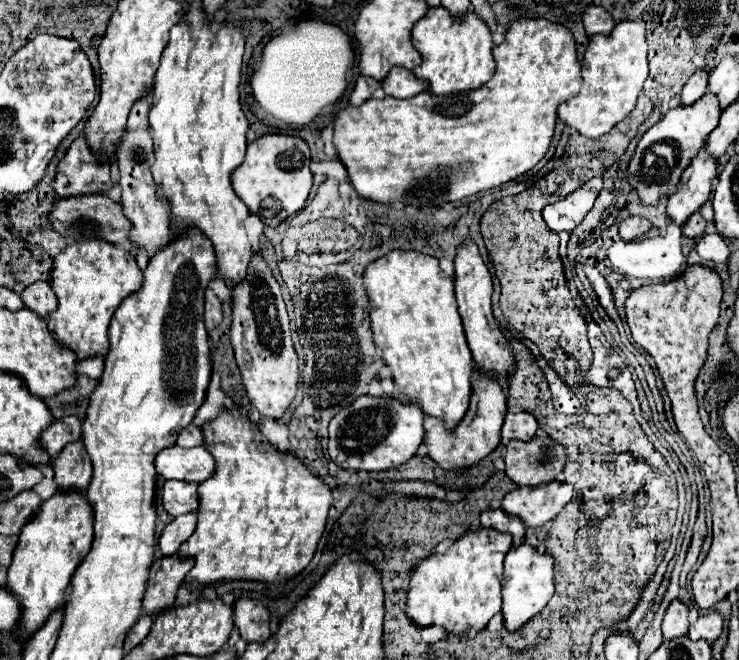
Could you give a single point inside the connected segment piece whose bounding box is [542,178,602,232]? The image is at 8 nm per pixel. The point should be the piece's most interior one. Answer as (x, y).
(568, 213)

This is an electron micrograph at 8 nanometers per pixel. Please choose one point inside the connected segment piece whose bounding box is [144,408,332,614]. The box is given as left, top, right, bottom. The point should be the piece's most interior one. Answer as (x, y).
(261, 515)

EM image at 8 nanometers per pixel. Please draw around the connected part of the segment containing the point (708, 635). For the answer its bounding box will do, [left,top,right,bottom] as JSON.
[688,612,722,644]

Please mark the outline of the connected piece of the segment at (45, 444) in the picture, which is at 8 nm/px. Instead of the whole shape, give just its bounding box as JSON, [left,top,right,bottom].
[40,416,82,460]

